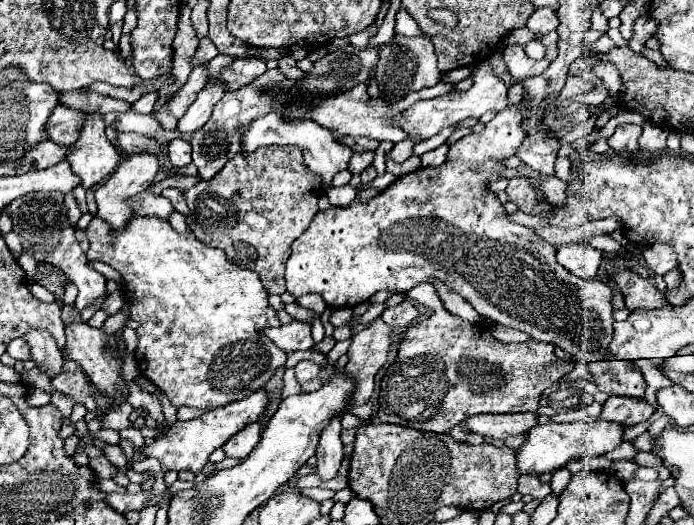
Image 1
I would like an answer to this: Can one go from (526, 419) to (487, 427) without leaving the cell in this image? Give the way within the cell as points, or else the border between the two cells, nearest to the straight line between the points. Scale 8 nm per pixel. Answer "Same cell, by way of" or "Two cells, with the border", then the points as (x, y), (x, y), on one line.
Same cell, by way of (506, 425)

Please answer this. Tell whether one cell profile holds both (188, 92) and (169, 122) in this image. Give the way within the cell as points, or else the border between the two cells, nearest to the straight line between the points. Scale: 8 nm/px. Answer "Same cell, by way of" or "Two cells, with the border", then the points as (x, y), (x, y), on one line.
Two cells, with the border (175, 93), (175, 96), (170, 100), (170, 102), (168, 102), (167, 109), (168, 112), (171, 115), (174, 115), (176, 117), (176, 120), (178, 121)

